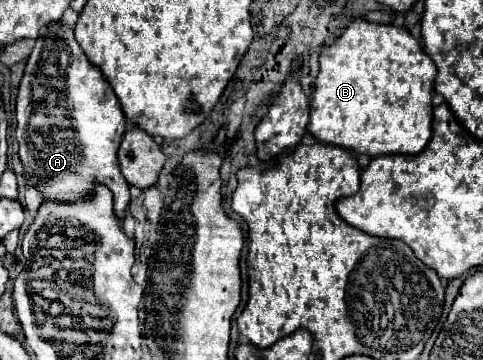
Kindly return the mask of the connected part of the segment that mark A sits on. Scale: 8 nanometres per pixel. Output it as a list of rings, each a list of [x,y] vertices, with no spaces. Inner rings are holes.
[[[62,21],[48,23],[42,29],[42,35],[36,39],[34,51],[28,57],[26,73],[20,83],[20,93],[16,101],[16,139],[20,143],[20,159],[24,165],[24,175],[34,179],[34,185],[46,199],[58,199],[58,201],[74,201],[82,199],[90,189],[92,183],[104,183],[112,195],[114,195],[114,211],[122,219],[124,209],[130,203],[130,185],[120,173],[116,151],[120,147],[122,135],[126,131],[126,117],[120,109],[118,97],[114,95],[110,83],[98,69],[98,65],[92,65],[86,57],[86,53],[80,49],[78,41],[74,39],[74,29],[66,27]],[[52,127],[60,127],[70,131],[70,135],[46,135]]]

